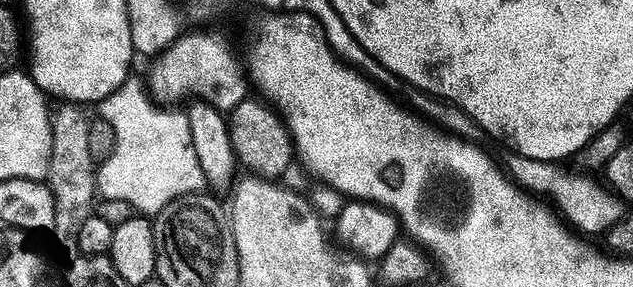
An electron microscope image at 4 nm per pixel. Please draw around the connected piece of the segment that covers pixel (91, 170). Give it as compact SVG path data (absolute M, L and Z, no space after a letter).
M61 103L51 113L53 123L53 142L49 153L49 176L47 184L55 199L55 223L51 230L51 238L61 253L77 253L79 231L83 231L83 223L94 216L95 202L98 200L98 170L91 159L87 131L91 120L90 114L76 103Z

